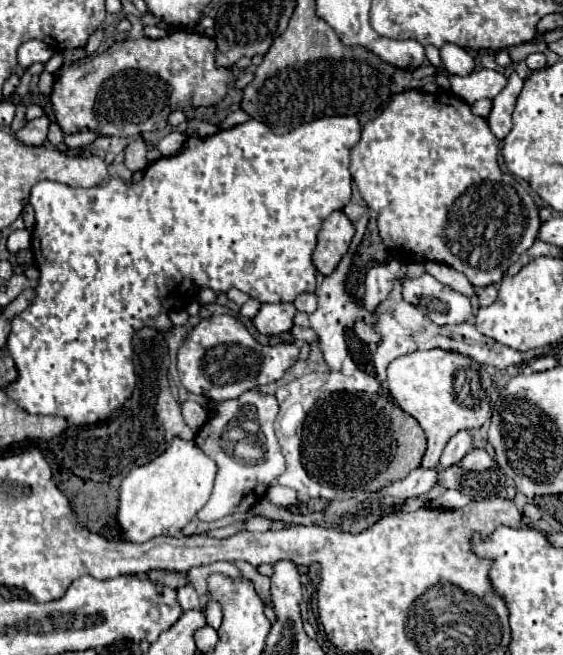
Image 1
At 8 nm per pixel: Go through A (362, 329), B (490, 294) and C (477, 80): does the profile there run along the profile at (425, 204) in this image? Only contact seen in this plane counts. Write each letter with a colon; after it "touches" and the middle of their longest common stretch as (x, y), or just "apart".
A: apart
B: touches (486, 286)
C: touches (459, 98)

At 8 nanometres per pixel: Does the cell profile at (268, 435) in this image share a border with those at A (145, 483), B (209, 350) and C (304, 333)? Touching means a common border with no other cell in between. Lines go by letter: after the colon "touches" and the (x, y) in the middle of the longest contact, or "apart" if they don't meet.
A: touches (214, 476)
B: touches (242, 394)
C: apart

